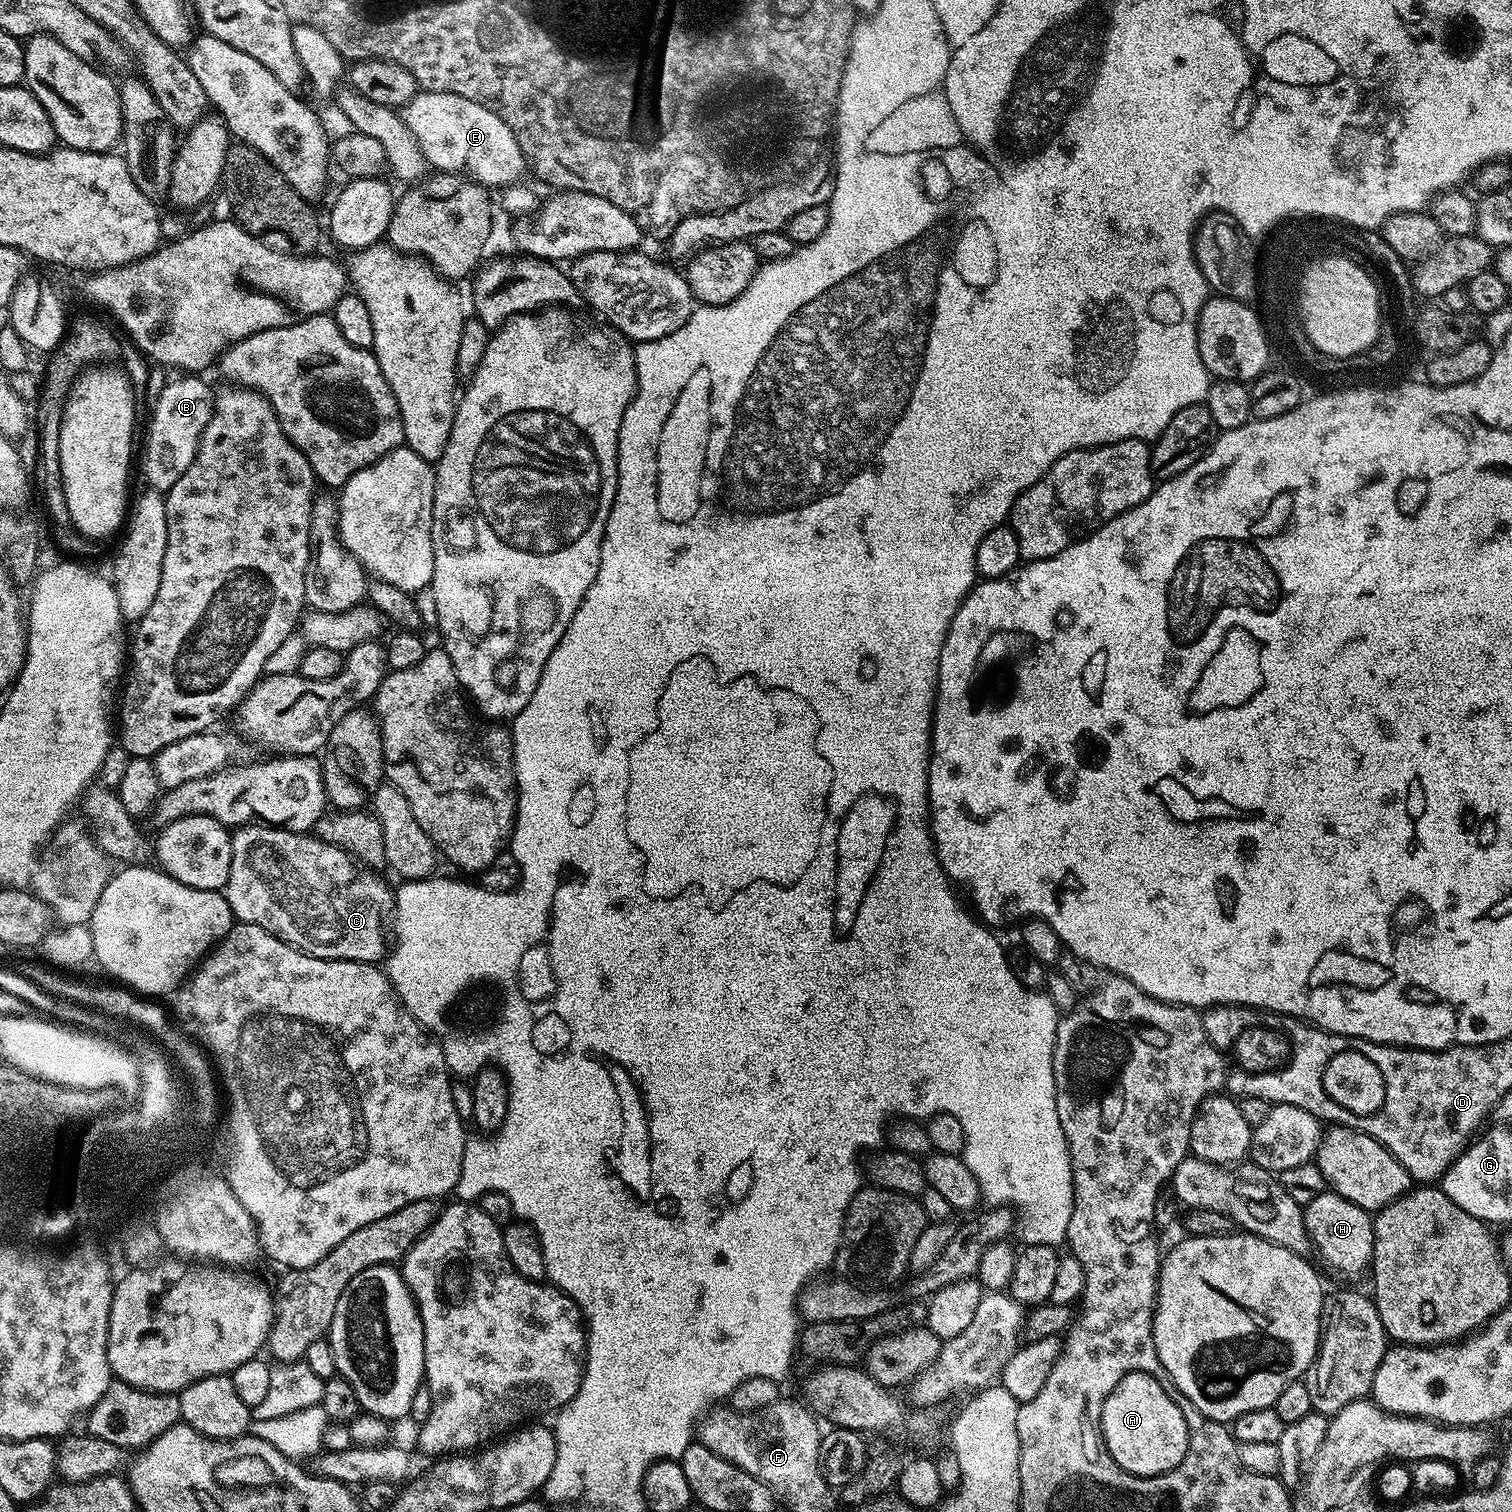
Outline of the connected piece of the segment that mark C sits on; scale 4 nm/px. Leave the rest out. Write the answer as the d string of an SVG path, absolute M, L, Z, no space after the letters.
M253 822L237 827L232 832L232 861L230 862L230 878L228 885L222 889L224 897L233 917L241 924L253 924L262 926L271 936L277 936L282 942L286 942L291 948L305 952L307 956L322 958L323 960L353 960L363 964L379 965L390 952L390 929L394 924L394 892L386 881L373 869L361 866L356 857L351 856L344 848L333 844L327 844L324 840L317 838L315 834L306 832L290 832L283 826L269 826L263 822Z

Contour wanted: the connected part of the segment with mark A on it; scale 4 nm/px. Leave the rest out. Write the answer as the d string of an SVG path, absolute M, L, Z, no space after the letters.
M1131 1372L1118 1382L1110 1397L1103 1403L1100 1423L1109 1454L1124 1470L1135 1476L1168 1473L1181 1464L1189 1448L1189 1432L1182 1412L1175 1406L1172 1396L1166 1394L1163 1383L1145 1372Z

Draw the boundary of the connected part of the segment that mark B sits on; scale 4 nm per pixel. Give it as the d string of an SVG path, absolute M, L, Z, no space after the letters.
M184 374L181 375L181 380L172 380L168 385L165 386L164 389L160 392L160 397L157 400L154 400L154 403L150 408L150 419L146 425L146 431L148 431L148 441L144 444L144 480L149 484L151 491L156 494L166 494L169 490L174 486L174 482L178 482L178 478L182 478L182 474L186 474L186 470L190 466L190 462L194 462L194 454L198 450L198 446L200 445L200 439L202 438L202 434L206 430L206 422L210 422L210 418L212 417L212 401L214 399L213 389L208 389L208 384L196 374Z

